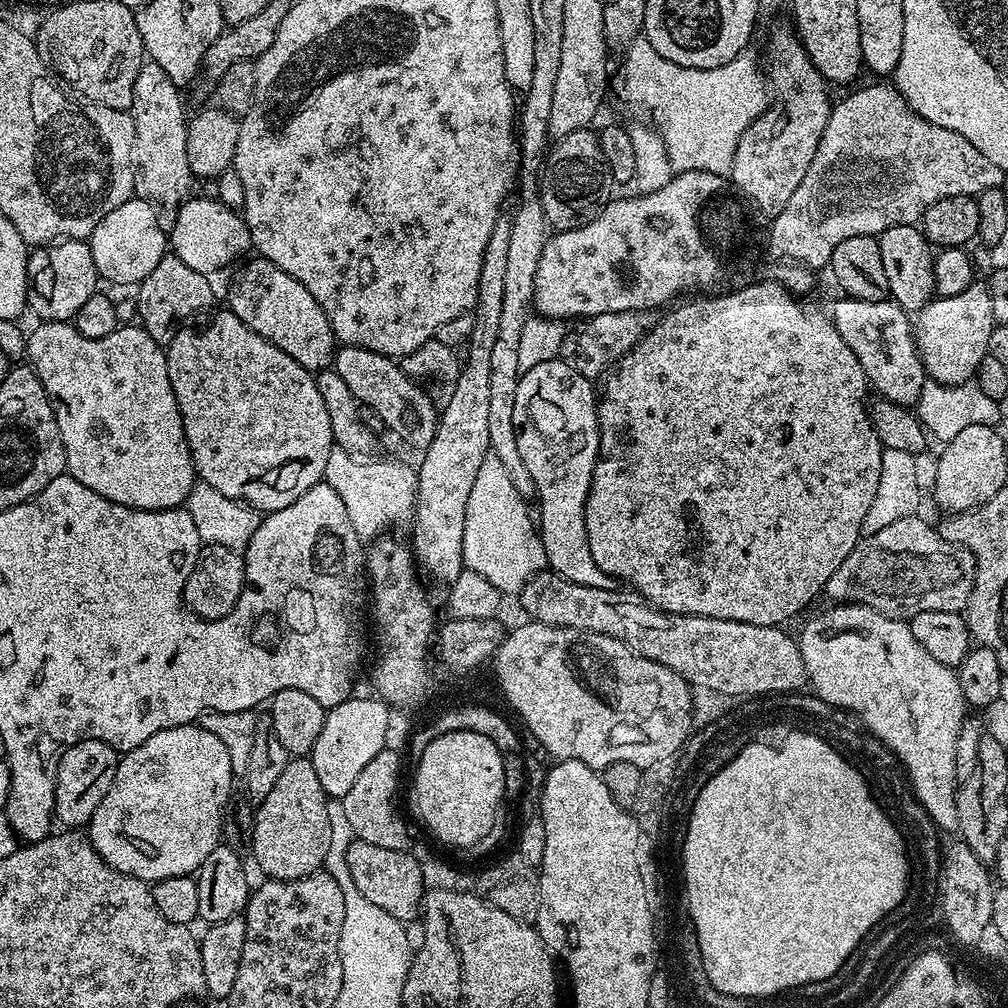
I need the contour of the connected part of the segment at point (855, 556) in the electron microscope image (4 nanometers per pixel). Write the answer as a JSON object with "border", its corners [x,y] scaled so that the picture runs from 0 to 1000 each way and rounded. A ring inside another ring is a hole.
{"border":[[[910,510],[891,514],[891,518],[883,518],[883,522],[878,522],[876,526],[857,532],[849,539],[847,546],[839,550],[835,562],[823,569],[820,590],[825,590],[829,597],[858,599],[871,605],[871,609],[879,609],[879,613],[898,617],[904,617],[911,609],[923,605],[955,608],[959,604],[968,572],[966,550],[953,540],[938,538],[932,526],[924,524],[915,512]]]}

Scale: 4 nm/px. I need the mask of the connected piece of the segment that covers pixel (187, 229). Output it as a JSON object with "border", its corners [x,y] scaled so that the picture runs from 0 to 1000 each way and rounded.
{"border":[[[188,197],[174,211],[174,232],[174,253],[179,254],[181,260],[185,260],[185,264],[188,264],[188,268],[196,268],[203,272],[211,272],[210,270],[224,265],[225,262],[233,263],[243,253],[241,250],[250,246],[246,222],[242,219],[241,213],[237,209],[219,202],[215,197]]]}

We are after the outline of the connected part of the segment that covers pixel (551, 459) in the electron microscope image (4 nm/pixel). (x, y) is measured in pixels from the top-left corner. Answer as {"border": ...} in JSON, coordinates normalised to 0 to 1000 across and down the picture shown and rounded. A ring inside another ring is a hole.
{"border":[[[553,355],[543,357],[534,363],[530,363],[525,369],[519,370],[512,384],[510,391],[510,427],[512,428],[512,438],[514,438],[514,450],[518,450],[518,458],[522,461],[522,466],[526,466],[526,474],[530,474],[530,482],[532,483],[532,492],[536,496],[536,512],[534,508],[534,527],[536,537],[540,539],[540,554],[543,563],[552,570],[569,577],[573,581],[589,581],[593,585],[612,585],[613,576],[608,571],[602,571],[589,558],[589,550],[585,550],[585,542],[583,535],[579,529],[579,494],[583,490],[583,483],[587,480],[587,464],[591,461],[595,451],[595,410],[593,408],[592,390],[587,390],[589,384],[588,378],[582,377],[577,371],[573,371],[573,367],[565,367],[565,363],[562,363],[560,358]]]}

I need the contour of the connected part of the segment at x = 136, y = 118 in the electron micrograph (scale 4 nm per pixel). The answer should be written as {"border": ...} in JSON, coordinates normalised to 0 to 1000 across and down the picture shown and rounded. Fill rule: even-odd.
{"border":[[[146,61],[134,75],[131,94],[131,119],[134,121],[135,141],[132,147],[134,185],[132,193],[160,209],[174,209],[189,189],[191,174],[185,157],[185,114],[178,93],[178,84],[156,63]]]}

